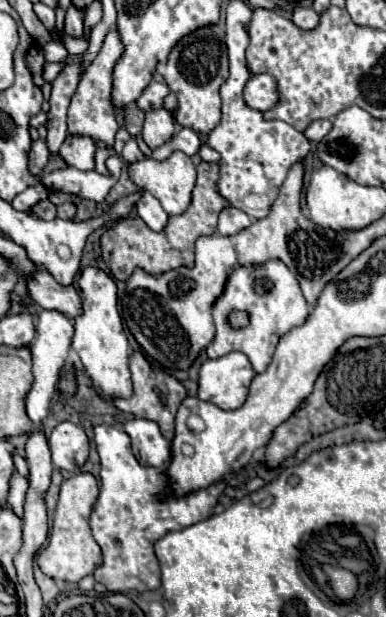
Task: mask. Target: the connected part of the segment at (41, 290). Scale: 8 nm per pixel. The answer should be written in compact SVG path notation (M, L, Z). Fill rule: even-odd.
M45 269L31 273L31 277L27 279L27 291L29 297L43 309L57 309L71 319L81 313L81 297L73 289L73 285L57 285L57 281Z

